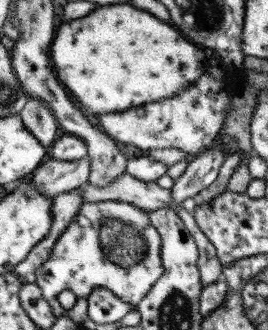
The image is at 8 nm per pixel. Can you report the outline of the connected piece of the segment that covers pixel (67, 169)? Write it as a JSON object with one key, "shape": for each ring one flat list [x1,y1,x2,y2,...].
{"shape":[[85,155,81,160,53,160,41,162,34,172,26,179,39,194,45,194,49,198,78,188,89,176,89,156]]}

